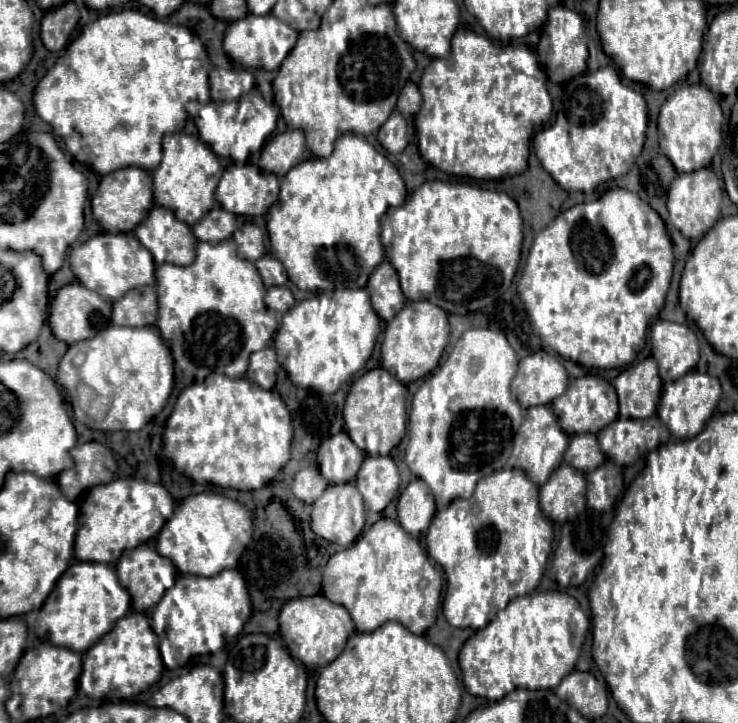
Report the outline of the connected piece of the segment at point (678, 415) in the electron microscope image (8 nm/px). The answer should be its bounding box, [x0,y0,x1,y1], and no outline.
[658,370,720,438]

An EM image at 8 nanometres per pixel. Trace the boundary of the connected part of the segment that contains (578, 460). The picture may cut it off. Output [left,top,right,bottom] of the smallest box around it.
[564,434,606,472]

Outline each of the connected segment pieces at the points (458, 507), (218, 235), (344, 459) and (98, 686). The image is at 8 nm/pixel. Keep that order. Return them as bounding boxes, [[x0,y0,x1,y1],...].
[[426,470,552,630],[192,206,236,242],[318,431,364,484],[80,612,164,700]]

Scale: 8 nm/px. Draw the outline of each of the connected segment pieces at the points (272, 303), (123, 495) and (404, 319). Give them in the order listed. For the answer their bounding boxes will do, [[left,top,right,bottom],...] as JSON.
[[266,286,294,314],[74,478,177,564],[380,300,448,384]]

